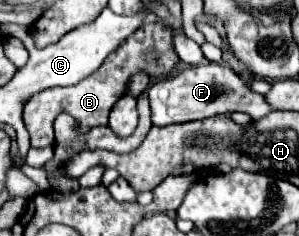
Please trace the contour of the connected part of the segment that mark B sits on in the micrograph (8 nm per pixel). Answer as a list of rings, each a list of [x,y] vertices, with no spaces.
[[[162,22],[144,24],[134,32],[128,40],[124,40],[104,62],[102,66],[92,72],[88,78],[80,80],[74,86],[68,88],[52,88],[50,92],[40,92],[24,106],[24,124],[30,132],[30,144],[34,148],[46,148],[54,144],[54,130],[52,122],[54,118],[66,110],[78,122],[78,131],[87,132],[94,126],[108,126],[108,114],[114,102],[124,96],[124,86],[130,78],[130,74],[138,72],[138,68],[144,68],[150,76],[164,76],[170,70],[174,70],[178,64],[178,56],[172,48],[172,32],[164,28]]]

